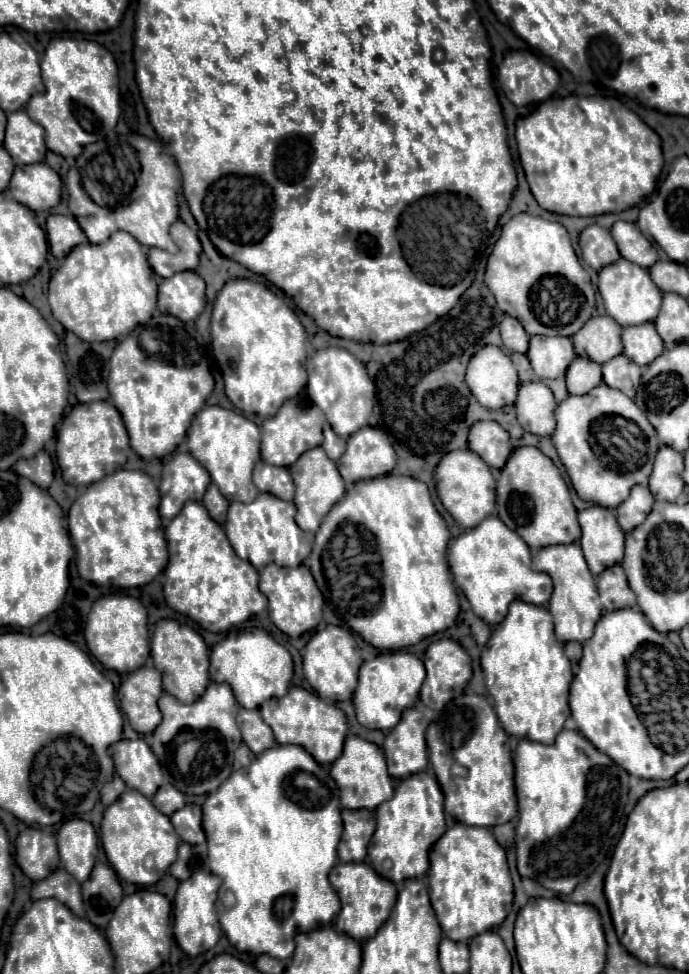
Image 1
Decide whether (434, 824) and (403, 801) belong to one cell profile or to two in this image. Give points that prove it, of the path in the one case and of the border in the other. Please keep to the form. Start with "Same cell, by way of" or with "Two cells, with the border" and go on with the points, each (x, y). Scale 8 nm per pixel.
Same cell, by way of (428, 821), (413, 794)

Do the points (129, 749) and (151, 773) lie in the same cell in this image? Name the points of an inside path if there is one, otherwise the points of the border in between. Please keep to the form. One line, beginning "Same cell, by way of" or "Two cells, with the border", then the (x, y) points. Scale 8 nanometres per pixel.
Same cell, by way of (150, 773)

